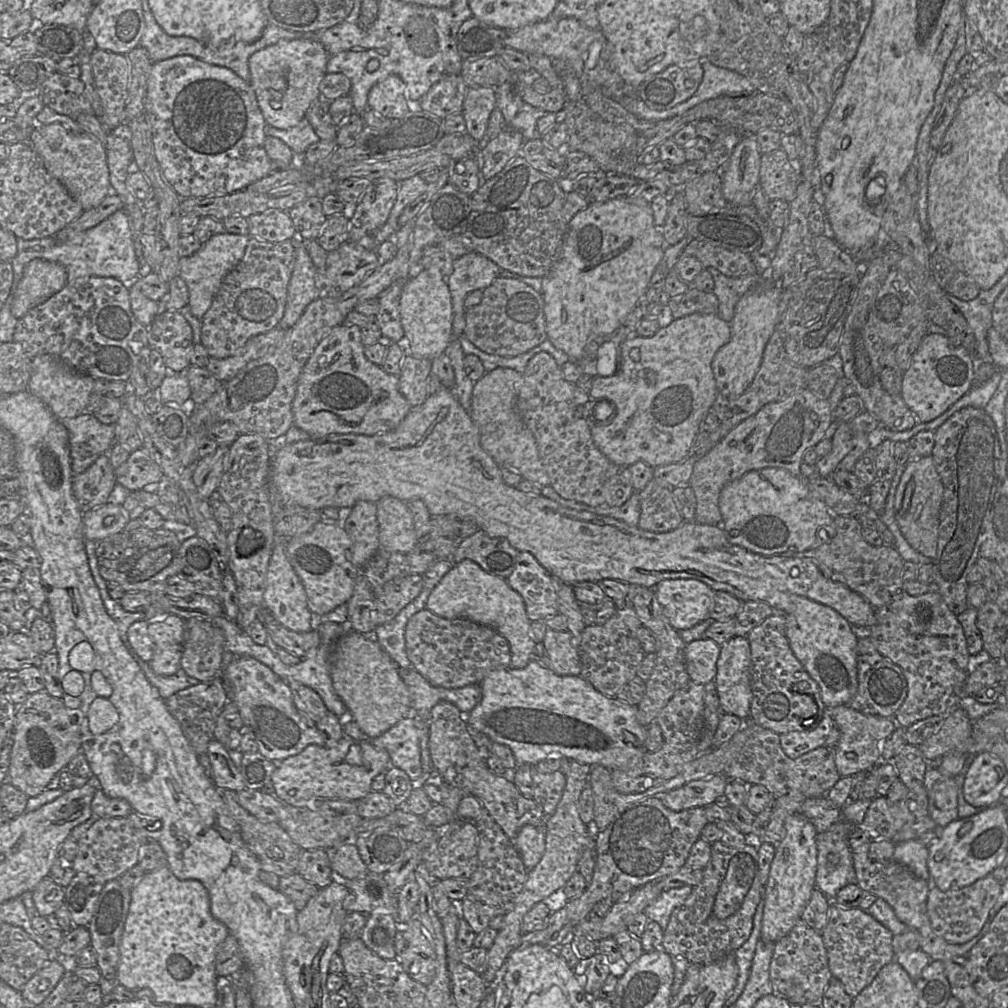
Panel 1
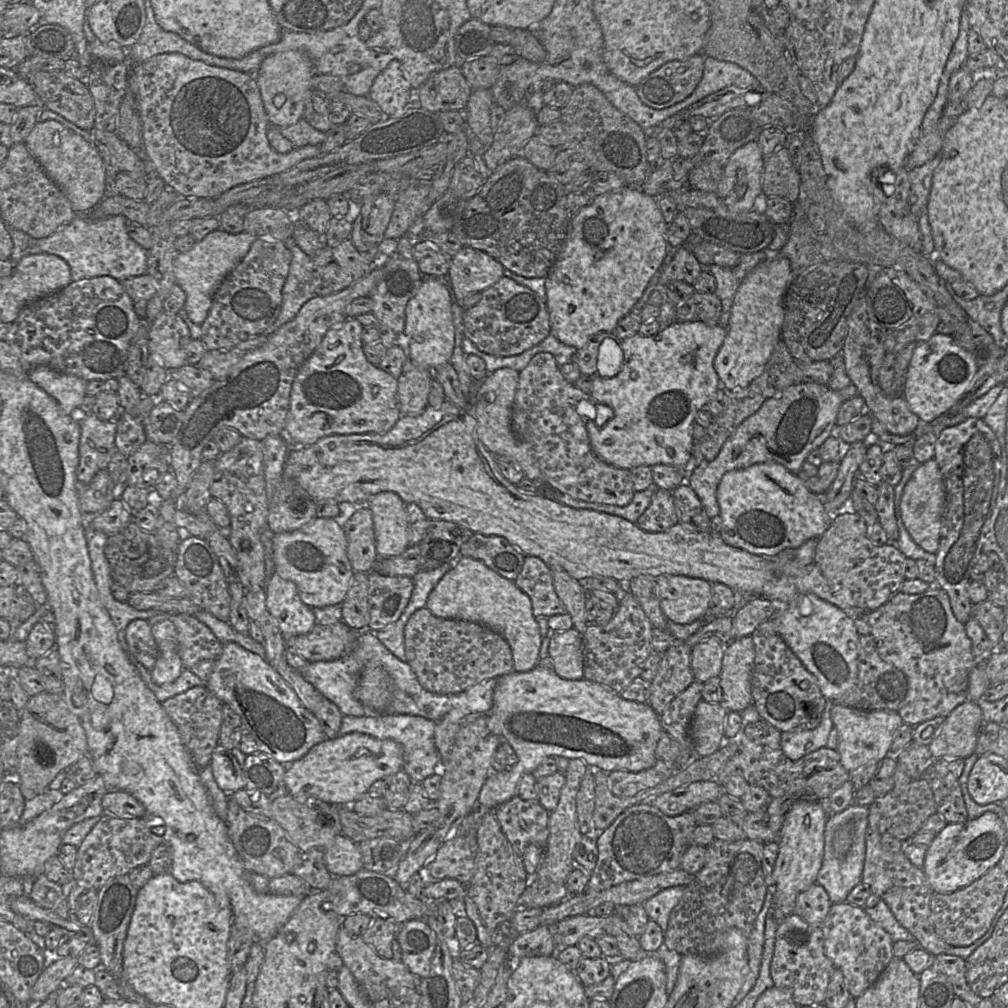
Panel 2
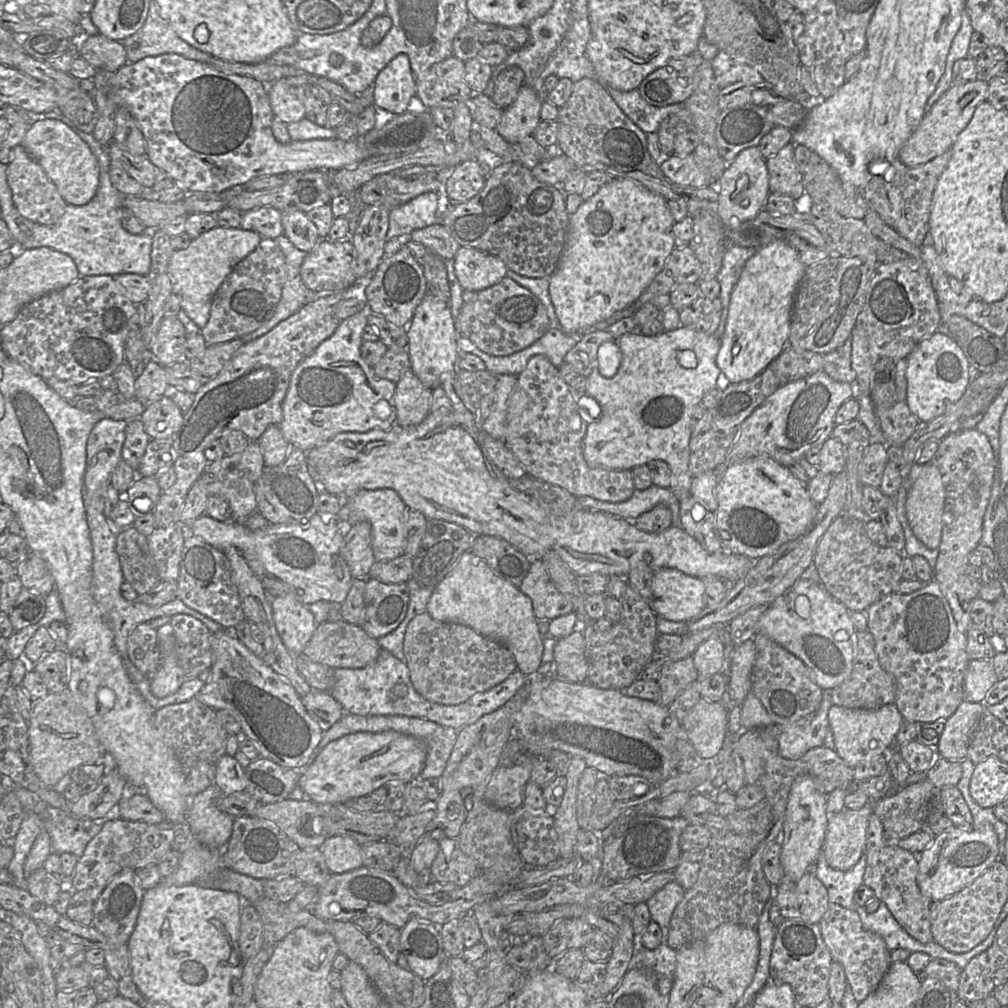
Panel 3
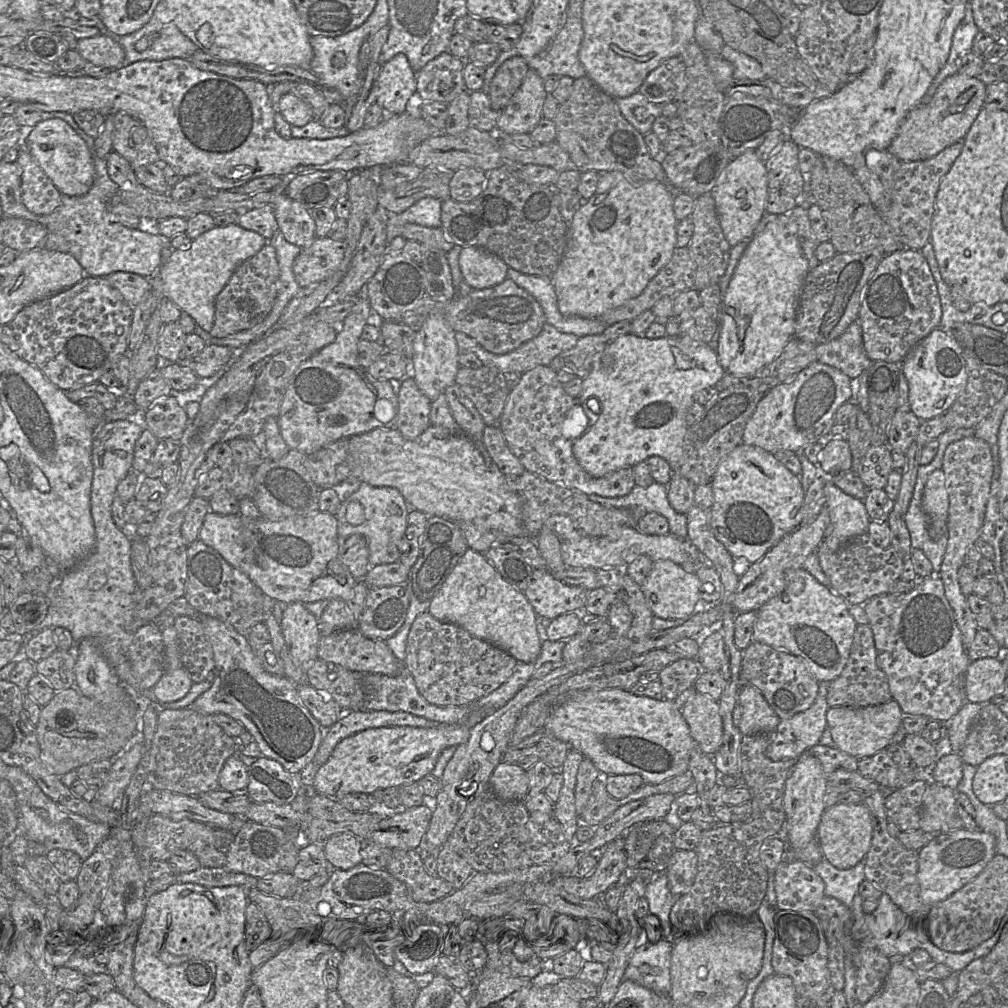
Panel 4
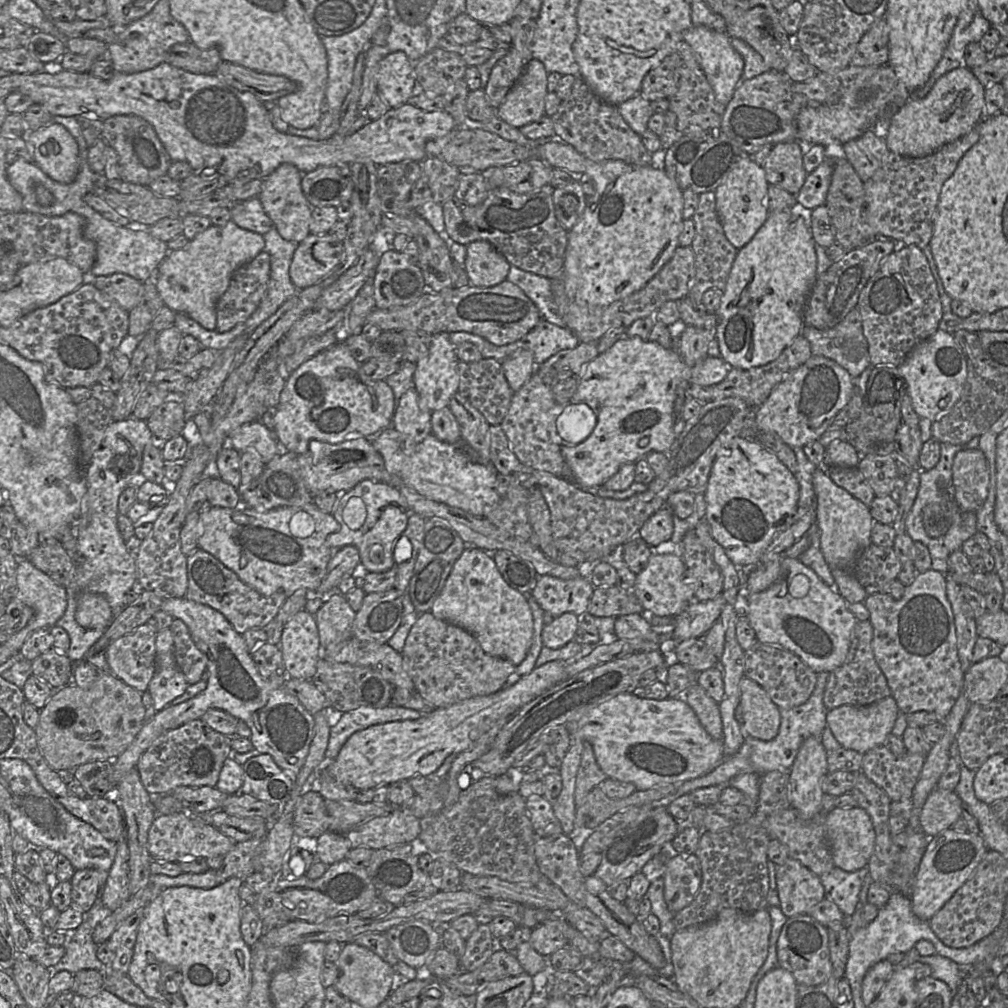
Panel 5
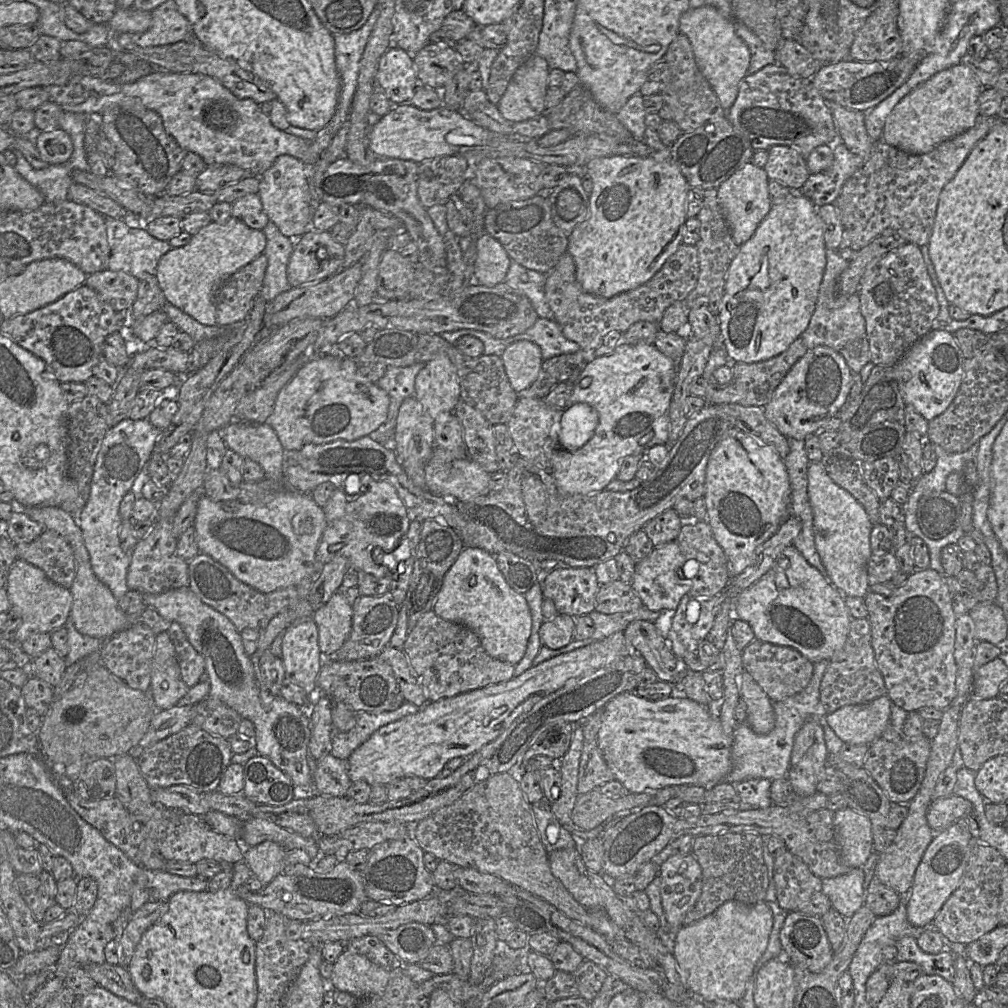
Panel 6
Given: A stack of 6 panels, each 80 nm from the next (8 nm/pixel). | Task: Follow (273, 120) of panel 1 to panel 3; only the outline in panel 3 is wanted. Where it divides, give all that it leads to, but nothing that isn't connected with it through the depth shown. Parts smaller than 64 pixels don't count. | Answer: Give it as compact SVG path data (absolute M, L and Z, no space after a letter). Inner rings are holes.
M286 78L267 85L267 93L274 116L285 124L305 117L305 106L296 95L296 87L289 86Z

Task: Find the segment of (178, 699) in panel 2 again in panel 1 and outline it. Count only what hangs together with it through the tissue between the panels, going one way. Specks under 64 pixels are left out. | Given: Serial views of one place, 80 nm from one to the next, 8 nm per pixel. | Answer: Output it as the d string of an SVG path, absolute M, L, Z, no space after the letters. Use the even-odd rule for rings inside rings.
M221 675L209 681L181 690L165 700L168 711L179 722L181 729L197 755L207 753L208 745L214 739L218 716L229 701L227 688Z

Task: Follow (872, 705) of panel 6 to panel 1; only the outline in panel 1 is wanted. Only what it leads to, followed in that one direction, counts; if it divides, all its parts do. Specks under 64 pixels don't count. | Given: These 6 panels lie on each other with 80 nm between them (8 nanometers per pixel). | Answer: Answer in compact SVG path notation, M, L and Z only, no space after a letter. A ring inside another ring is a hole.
M847 704L832 708L832 718L840 730L840 739L835 749L835 764L842 776L868 771L881 759L882 743L898 726L893 718L865 714Z

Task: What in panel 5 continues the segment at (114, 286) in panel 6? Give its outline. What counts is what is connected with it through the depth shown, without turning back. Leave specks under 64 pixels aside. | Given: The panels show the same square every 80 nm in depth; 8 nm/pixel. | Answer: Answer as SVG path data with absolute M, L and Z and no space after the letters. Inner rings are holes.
M124 273L89 276L88 280L127 312L139 303L143 294L143 282Z

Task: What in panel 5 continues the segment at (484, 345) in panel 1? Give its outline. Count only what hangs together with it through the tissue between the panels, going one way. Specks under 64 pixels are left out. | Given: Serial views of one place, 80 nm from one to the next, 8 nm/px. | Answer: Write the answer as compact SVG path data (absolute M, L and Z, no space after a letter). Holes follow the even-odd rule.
M506 279L493 287L477 287L469 284L461 288L448 288L441 292L424 292L418 300L390 309L374 307L365 324L378 326L381 331L437 333L468 332L478 335L496 346L508 345L523 338L541 320L536 305L515 284Z

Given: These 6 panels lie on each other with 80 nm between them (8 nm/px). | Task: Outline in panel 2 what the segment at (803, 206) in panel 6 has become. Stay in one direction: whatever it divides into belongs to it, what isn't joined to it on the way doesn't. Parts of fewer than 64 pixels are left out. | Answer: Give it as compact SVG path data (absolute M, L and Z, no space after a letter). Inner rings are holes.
M772 254L743 279L734 296L727 335L714 359L714 369L726 390L742 389L760 376L781 338L784 296L792 283L790 261Z

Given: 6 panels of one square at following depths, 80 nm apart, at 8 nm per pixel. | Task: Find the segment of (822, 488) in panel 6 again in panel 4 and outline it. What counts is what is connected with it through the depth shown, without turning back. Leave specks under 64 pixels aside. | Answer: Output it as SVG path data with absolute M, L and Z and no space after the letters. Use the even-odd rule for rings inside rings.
M830 481L825 484L824 494L830 524L823 542L830 551L837 551L850 540L867 534L871 519L862 500L847 495Z

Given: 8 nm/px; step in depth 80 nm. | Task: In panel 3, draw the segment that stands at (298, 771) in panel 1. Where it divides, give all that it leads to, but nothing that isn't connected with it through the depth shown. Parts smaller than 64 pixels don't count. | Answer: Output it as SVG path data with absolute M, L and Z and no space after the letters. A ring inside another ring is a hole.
M396 731L356 732L328 743L302 770L297 787L316 803L346 803L393 781L417 782L426 760L424 743Z

